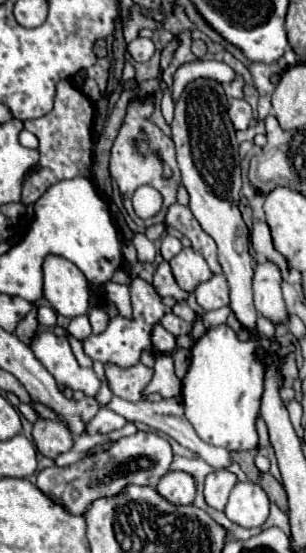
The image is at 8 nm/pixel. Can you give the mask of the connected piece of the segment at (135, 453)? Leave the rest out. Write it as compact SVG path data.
M137 431L131 437L119 439L109 451L95 453L79 459L69 467L49 467L37 475L37 487L55 503L63 505L73 515L83 515L87 507L99 497L117 495L127 483L157 485L163 475L167 475L173 461L171 443L157 433Z

